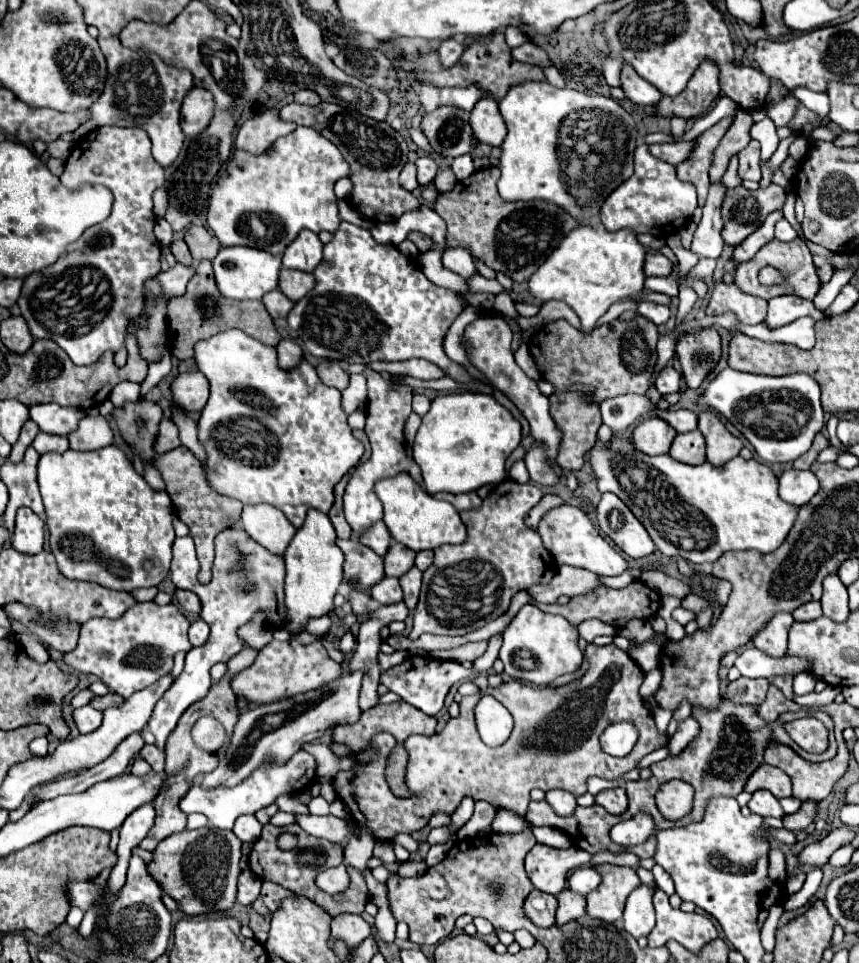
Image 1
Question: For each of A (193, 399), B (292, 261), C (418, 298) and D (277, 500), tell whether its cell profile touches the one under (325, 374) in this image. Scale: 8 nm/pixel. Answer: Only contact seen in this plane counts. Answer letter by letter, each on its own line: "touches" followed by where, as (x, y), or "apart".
A: apart
B: apart
C: touches (329, 359)
D: touches (324, 383)

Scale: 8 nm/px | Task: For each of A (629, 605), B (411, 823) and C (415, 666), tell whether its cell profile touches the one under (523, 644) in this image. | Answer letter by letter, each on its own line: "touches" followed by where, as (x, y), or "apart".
A: touches (553, 614)
B: touches (530, 684)
C: touches (500, 646)

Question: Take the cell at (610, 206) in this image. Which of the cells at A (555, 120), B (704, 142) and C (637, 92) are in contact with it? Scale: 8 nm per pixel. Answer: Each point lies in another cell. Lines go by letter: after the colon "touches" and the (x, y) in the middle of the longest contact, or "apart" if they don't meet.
A: touches (622, 182)
B: touches (689, 182)
C: apart

